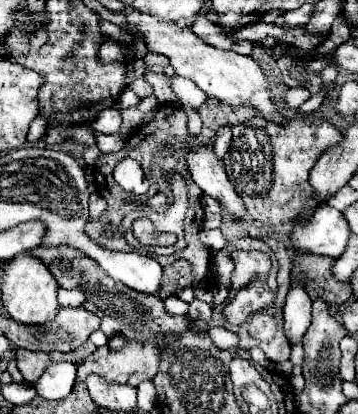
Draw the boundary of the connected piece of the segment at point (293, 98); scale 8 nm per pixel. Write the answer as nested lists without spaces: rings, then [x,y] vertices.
[[[305,87],[289,89],[289,91],[285,93],[285,101],[287,101],[289,107],[293,107],[293,109],[299,109],[309,97],[311,97],[311,93],[309,93],[309,89],[305,89]]]

